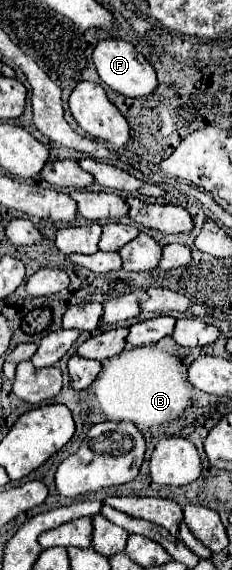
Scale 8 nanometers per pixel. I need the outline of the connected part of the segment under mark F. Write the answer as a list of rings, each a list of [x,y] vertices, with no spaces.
[[[107,37],[97,43],[93,51],[93,63],[97,67],[97,73],[105,85],[109,85],[113,91],[125,95],[125,97],[147,97],[157,89],[157,73],[151,67],[151,63],[135,51],[135,47],[127,41]]]

